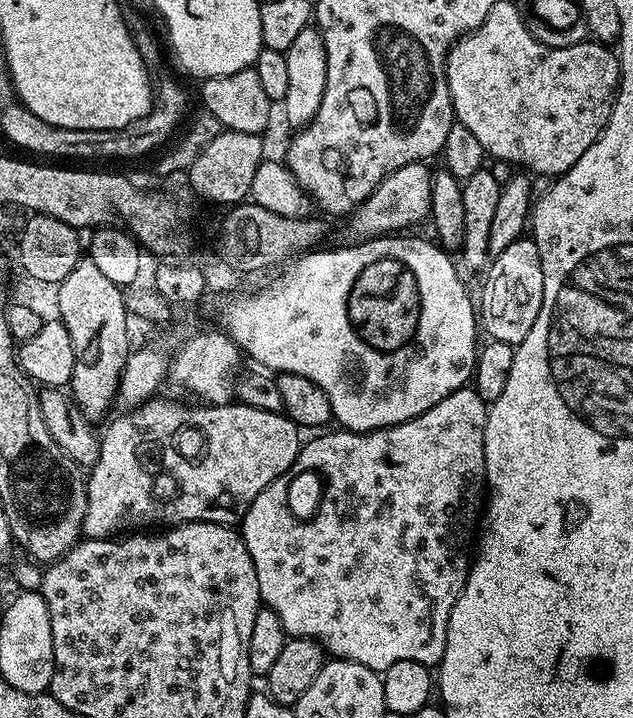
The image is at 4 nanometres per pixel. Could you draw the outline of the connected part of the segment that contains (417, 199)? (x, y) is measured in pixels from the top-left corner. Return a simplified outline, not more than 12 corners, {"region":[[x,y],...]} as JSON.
{"region":[[407,164],[347,217],[356,238],[408,230],[432,210],[432,172]]}

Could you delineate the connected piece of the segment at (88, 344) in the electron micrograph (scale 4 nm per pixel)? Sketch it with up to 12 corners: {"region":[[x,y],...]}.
{"region":[[81,258],[55,289],[70,396],[92,422],[130,351],[122,288]]}

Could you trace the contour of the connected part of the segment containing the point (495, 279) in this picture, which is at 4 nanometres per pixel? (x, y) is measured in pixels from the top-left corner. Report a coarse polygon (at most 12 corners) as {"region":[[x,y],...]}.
{"region":[[531,238],[510,242],[483,277],[478,317],[491,339],[521,344],[542,310]]}

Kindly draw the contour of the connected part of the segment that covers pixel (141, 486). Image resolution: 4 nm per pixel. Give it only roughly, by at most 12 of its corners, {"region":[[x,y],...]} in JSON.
{"region":[[153,398],[100,436],[83,535],[236,526],[284,412]]}

